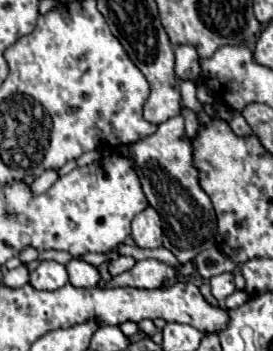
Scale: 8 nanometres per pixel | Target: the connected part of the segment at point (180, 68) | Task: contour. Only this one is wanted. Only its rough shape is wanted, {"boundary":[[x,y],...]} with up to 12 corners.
{"boundary":[[177,46],[177,78],[195,80],[199,56],[195,46]]}

